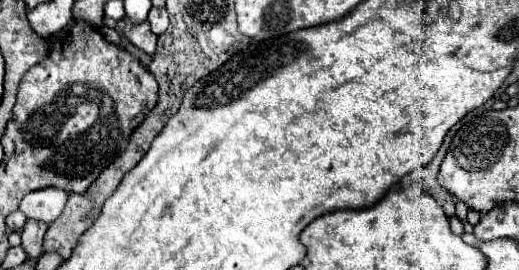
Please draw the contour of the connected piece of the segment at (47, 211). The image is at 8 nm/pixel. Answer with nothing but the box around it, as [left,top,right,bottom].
[19,186,69,224]

